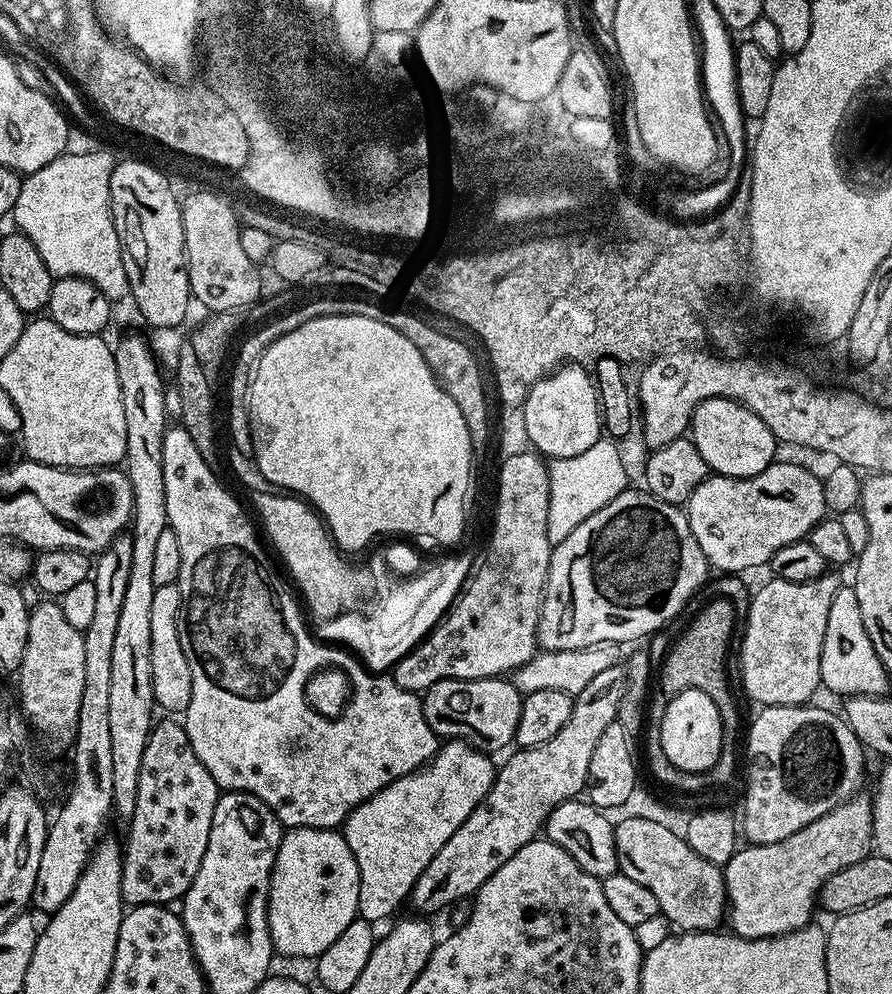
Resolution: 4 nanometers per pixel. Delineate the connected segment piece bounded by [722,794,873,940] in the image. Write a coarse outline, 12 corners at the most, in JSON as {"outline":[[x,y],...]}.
{"outline":[[844,801],[722,868],[746,940],[813,923],[820,887],[869,855],[872,801]]}

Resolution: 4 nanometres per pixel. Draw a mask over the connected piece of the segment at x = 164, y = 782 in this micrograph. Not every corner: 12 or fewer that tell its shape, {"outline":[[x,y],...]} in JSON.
{"outline":[[183,723],[148,734],[128,906],[184,897],[221,789]]}

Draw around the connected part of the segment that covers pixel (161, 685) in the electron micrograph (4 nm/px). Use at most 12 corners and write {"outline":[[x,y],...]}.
{"outline":[[179,583],[154,590],[156,704],[183,713],[192,693],[180,641]]}

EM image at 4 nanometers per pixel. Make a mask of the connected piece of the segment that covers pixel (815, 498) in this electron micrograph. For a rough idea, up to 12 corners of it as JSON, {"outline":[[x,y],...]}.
{"outline":[[800,464],[708,477],[690,530],[709,565],[744,574],[825,519]]}

